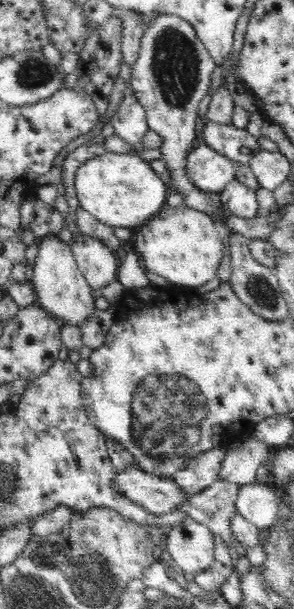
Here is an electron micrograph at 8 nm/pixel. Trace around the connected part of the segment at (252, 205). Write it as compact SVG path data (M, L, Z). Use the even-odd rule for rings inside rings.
M234 175L225 189L218 193L222 204L230 209L236 216L254 218L259 211L256 199L256 190L242 183L237 175Z

